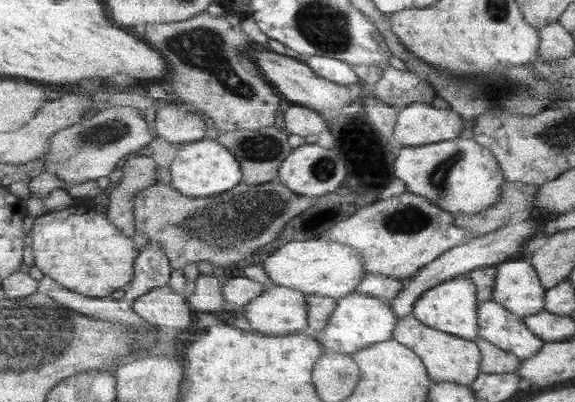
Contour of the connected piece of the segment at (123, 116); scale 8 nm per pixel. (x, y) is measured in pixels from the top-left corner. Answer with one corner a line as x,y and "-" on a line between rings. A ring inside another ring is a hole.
131,106
103,108
94,112
91,119
72,125
53,134
50,149
44,156
44,170
53,173
69,186
109,177
121,158
133,152
148,152
151,142
155,140
149,134
149,124
145,122
142,110

